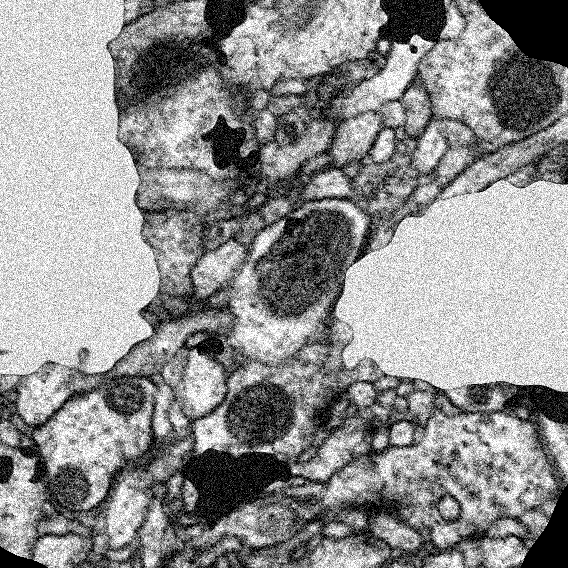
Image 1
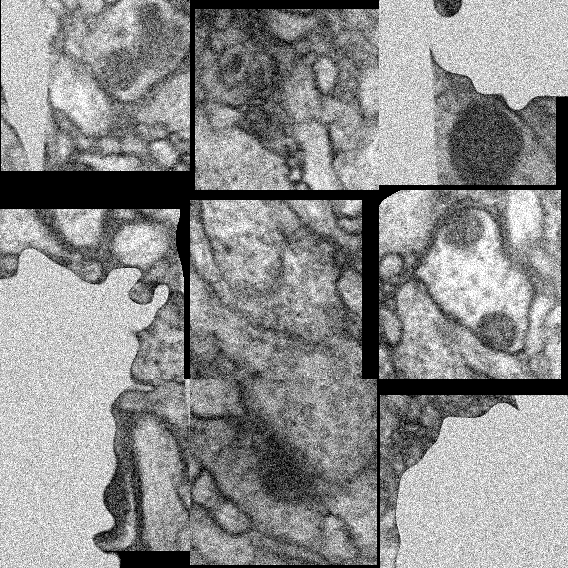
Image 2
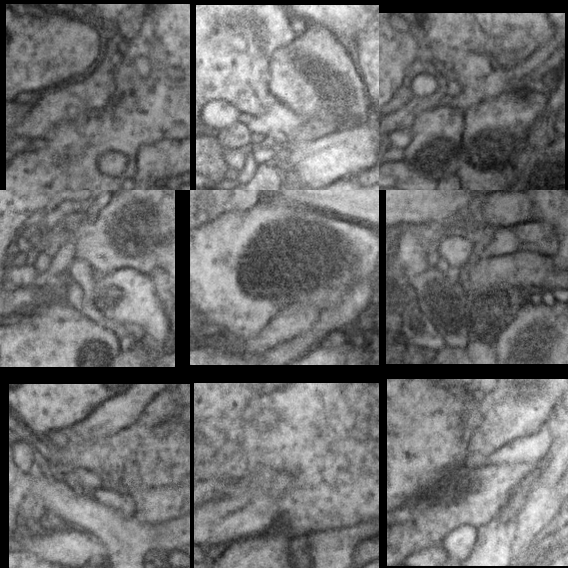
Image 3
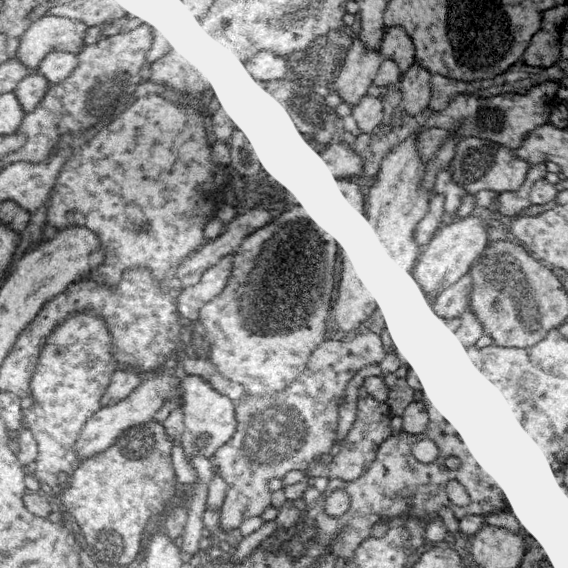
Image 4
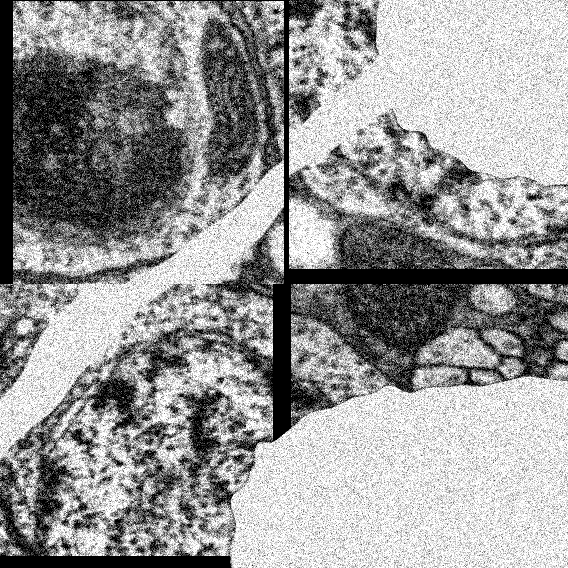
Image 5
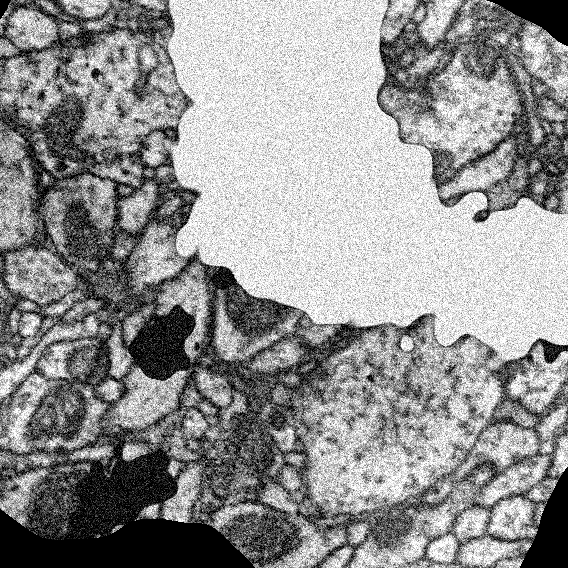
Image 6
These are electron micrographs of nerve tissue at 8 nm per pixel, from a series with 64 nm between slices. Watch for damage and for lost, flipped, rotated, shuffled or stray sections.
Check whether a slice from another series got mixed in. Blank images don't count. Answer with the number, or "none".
5

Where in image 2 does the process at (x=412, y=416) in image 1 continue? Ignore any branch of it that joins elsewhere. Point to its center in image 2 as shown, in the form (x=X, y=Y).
(x=93, y=0)

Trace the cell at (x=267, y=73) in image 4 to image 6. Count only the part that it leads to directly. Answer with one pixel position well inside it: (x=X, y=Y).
(x=274, y=495)

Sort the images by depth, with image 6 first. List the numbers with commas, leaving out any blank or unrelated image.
6, 3, 4, 2, 1

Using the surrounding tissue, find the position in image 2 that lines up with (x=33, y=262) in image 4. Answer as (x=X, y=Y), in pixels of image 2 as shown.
(x=206, y=332)

